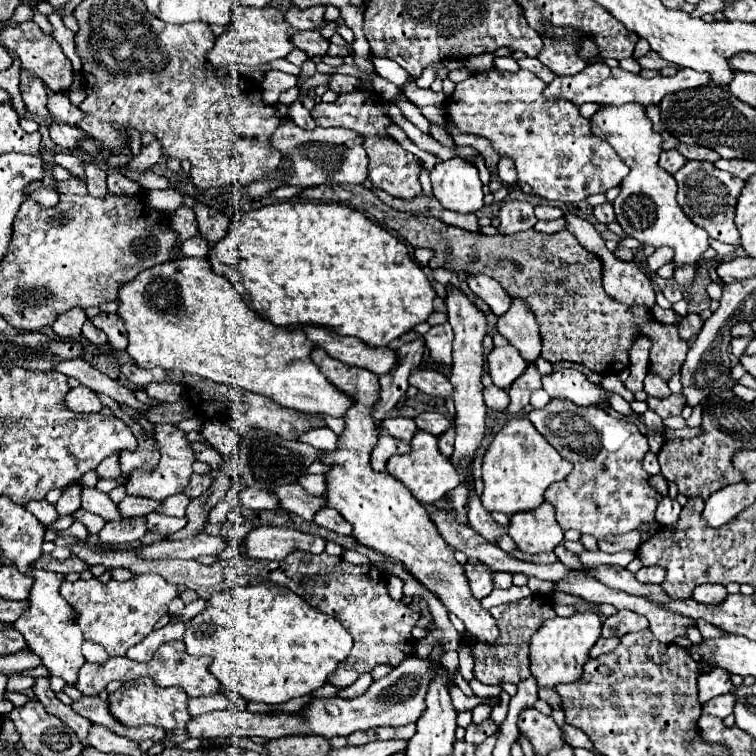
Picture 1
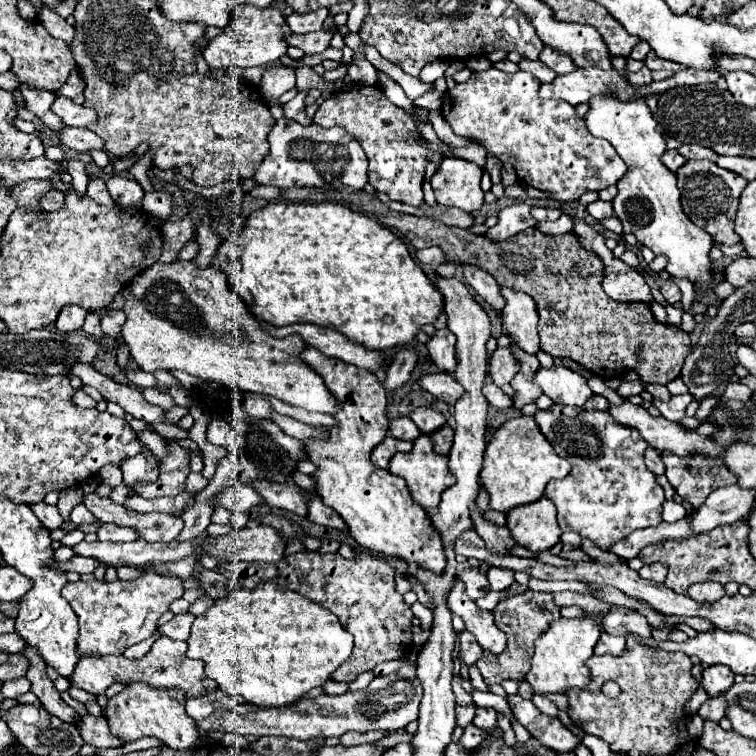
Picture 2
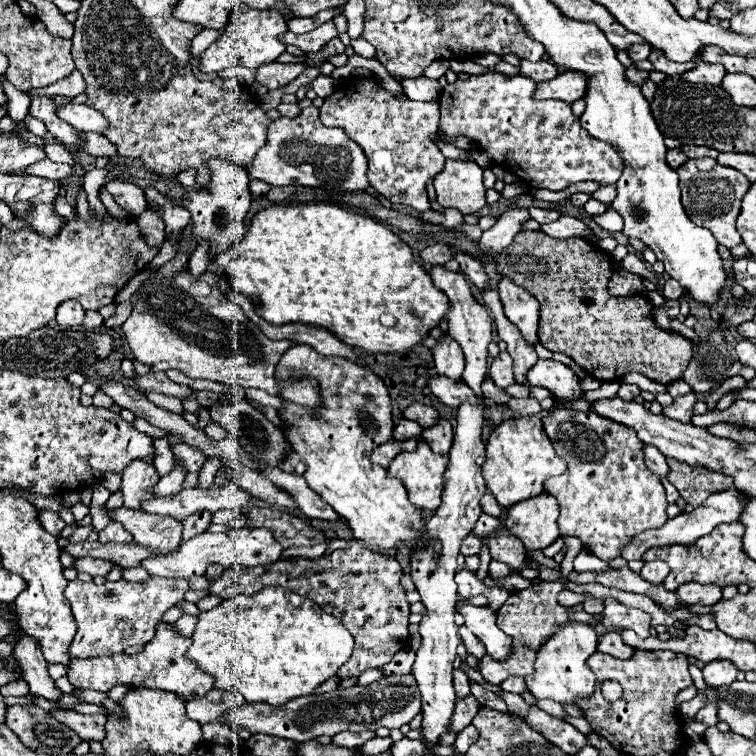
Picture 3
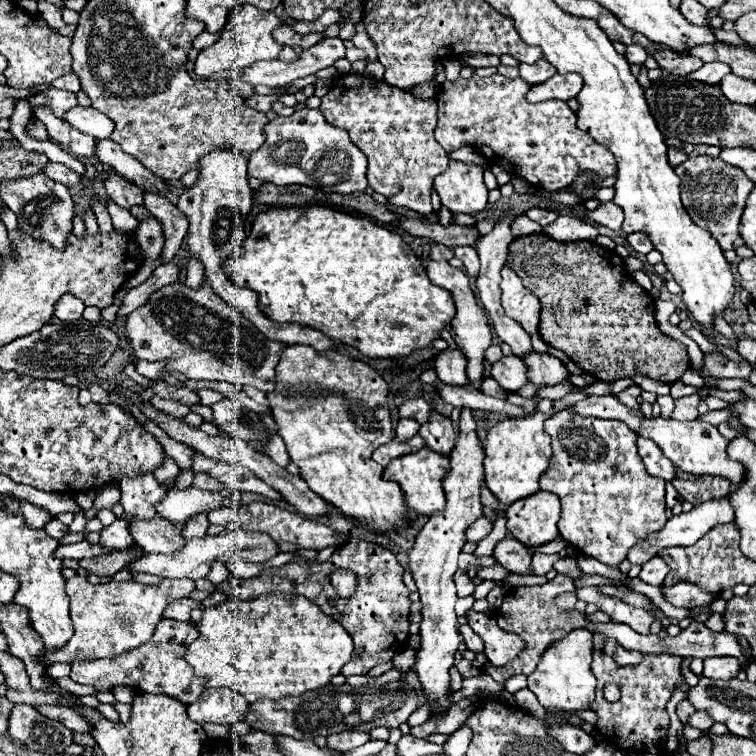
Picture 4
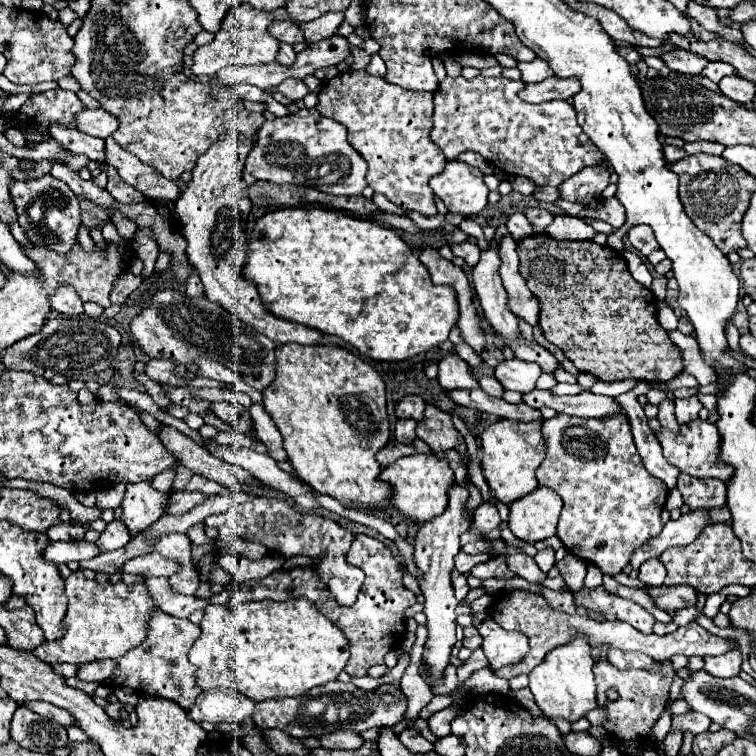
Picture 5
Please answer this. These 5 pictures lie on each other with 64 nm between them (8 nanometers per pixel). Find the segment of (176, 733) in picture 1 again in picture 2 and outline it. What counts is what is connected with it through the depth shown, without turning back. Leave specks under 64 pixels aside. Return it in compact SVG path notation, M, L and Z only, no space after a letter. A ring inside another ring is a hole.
M136 682L125 686L124 690L110 698L110 715L107 717L112 736L122 744L134 742L142 736L154 736L164 746L172 750L190 750L200 738L196 722L186 714L186 696L182 690L158 690L146 683Z

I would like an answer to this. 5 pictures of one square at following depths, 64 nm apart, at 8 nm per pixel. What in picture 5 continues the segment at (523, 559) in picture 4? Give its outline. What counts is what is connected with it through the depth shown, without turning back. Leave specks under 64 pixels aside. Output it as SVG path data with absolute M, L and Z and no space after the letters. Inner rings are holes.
M508 546L508 552L506 552L506 562L508 562L508 568L516 574L516 576L522 576L524 580L532 582L532 584L540 584L548 578L546 572L542 572L538 568L538 564L534 562L534 558L526 556L524 552Z

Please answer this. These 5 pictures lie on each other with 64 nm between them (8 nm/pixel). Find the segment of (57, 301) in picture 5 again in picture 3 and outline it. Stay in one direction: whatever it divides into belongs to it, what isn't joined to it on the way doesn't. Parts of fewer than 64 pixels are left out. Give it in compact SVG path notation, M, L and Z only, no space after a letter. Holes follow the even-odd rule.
M66 300L56 312L56 322L64 328L76 328L84 320L84 308L76 300Z

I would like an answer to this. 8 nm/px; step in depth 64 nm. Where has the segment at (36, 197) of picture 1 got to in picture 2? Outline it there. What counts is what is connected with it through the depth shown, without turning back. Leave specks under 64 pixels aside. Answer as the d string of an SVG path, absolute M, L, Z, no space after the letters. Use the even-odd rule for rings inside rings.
M60 190L50 192L50 196L46 196L46 198L44 198L42 206L44 206L44 210L46 210L46 212L62 210L62 208L64 208L64 192L60 192Z

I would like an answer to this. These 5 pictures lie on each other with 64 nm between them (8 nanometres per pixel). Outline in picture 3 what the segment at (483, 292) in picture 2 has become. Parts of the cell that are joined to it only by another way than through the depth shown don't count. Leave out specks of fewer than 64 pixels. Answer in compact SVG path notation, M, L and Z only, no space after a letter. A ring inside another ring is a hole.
M456 252L454 258L460 262L460 272L464 272L474 286L484 288L484 282L486 282L488 276L486 276L480 260L476 260L476 256L468 256L464 252Z

